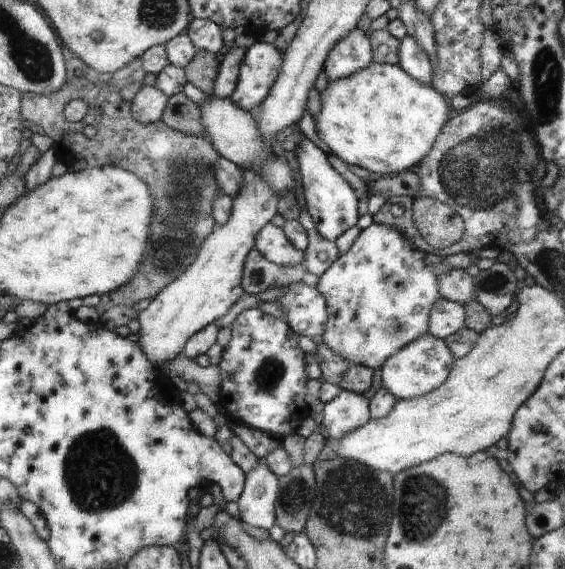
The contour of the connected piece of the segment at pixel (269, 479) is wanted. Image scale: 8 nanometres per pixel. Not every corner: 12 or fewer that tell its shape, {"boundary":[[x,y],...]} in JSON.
{"boundary":[[265,460],[246,473],[242,522],[276,523],[278,476]]}

